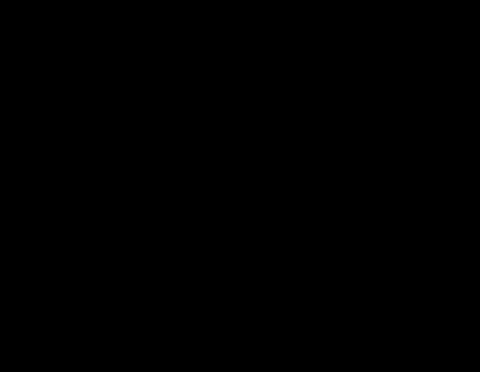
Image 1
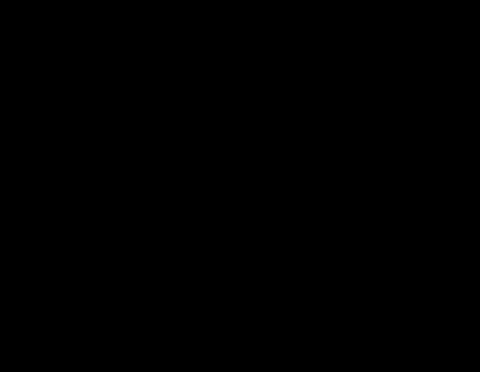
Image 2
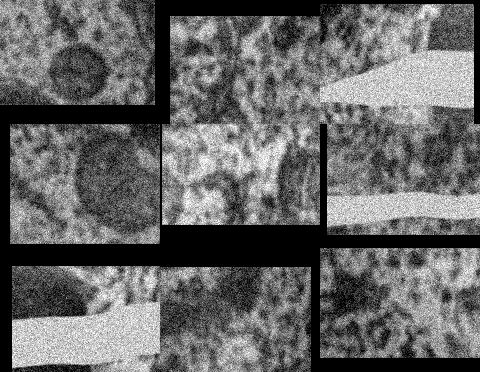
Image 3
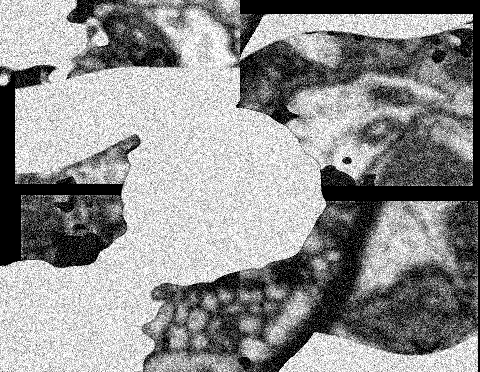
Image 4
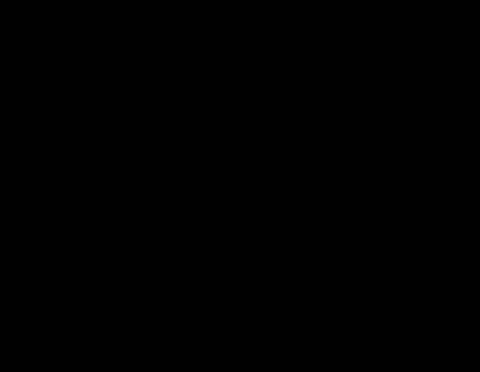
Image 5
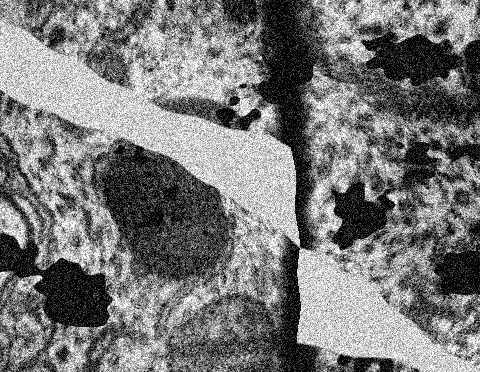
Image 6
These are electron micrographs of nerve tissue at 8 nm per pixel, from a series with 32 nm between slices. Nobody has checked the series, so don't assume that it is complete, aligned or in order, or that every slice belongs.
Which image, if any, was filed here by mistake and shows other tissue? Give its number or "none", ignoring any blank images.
4

